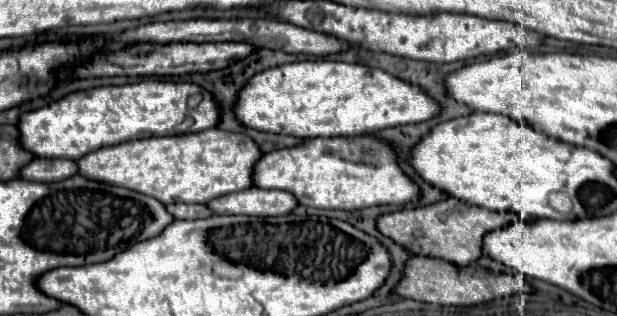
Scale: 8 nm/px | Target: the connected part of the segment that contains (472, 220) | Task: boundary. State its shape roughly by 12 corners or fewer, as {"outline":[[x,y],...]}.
{"outline":[[464,200],[378,218],[412,254],[470,266],[482,238],[522,220]]}

